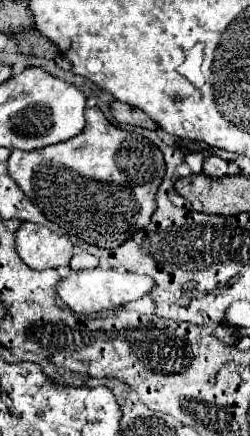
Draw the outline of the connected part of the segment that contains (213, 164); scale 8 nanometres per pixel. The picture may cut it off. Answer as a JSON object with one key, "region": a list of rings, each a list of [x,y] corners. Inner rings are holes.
{"region":[[[211,155],[203,163],[203,173],[209,177],[225,177],[227,175],[227,161],[217,155]]]}

